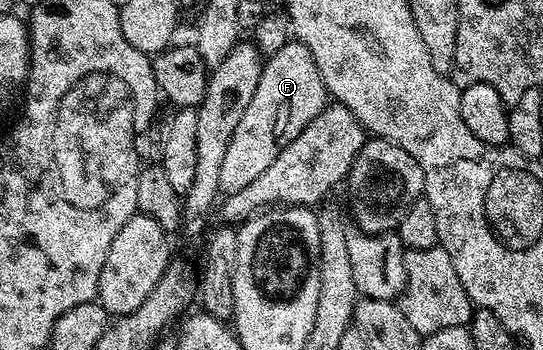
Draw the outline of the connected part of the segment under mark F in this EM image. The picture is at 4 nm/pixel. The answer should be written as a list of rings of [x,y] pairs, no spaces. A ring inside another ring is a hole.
[[[290,42],[282,46],[282,50],[271,53],[264,61],[258,90],[254,90],[254,98],[250,98],[250,106],[246,106],[246,114],[242,114],[242,122],[234,126],[234,138],[230,138],[218,177],[221,193],[237,192],[250,186],[250,182],[254,182],[254,178],[258,178],[258,174],[262,174],[262,170],[266,170],[266,166],[270,166],[270,162],[274,162],[274,158],[306,130],[309,122],[318,118],[329,100],[314,54],[310,54],[306,45]]]

